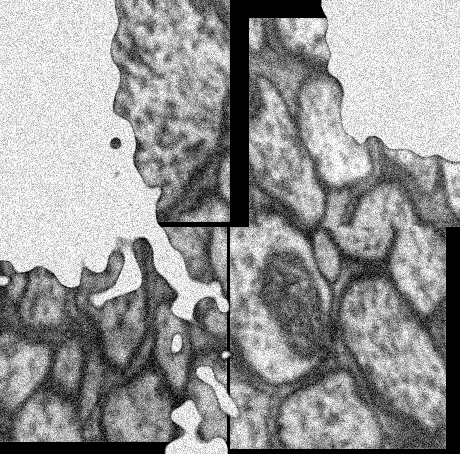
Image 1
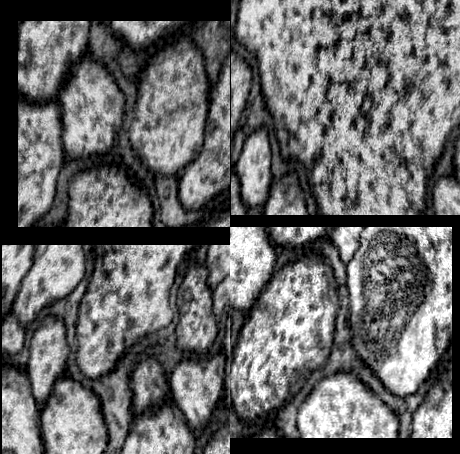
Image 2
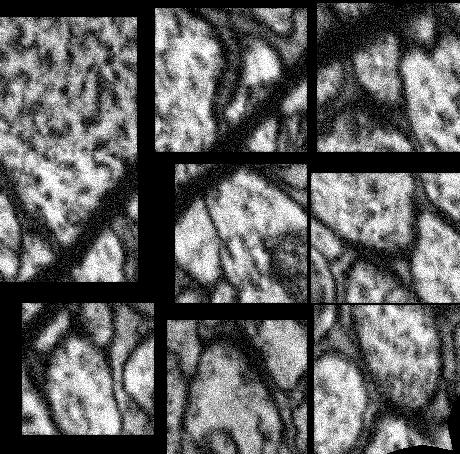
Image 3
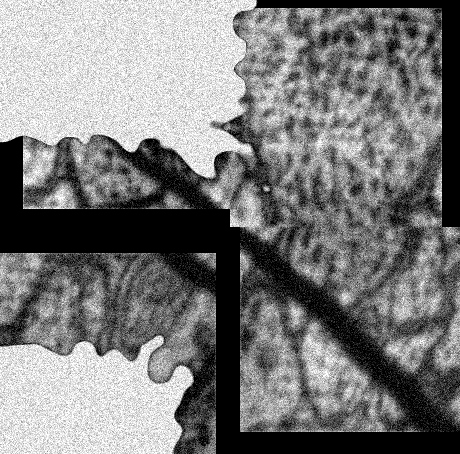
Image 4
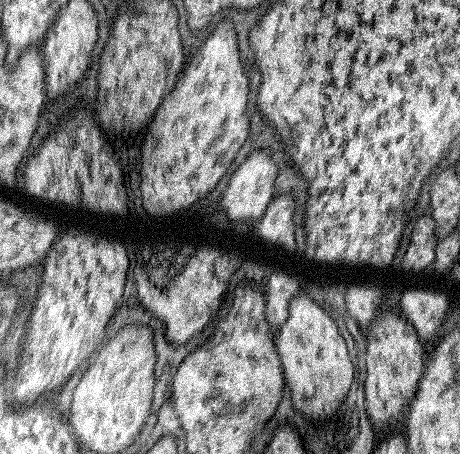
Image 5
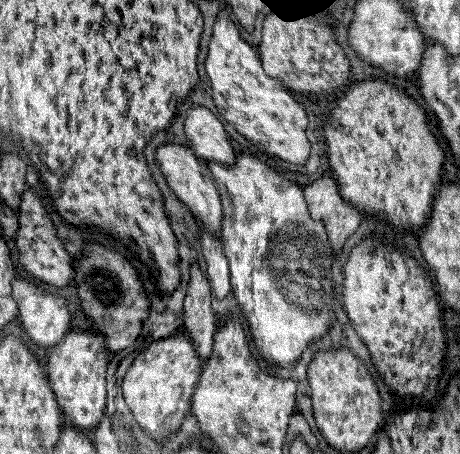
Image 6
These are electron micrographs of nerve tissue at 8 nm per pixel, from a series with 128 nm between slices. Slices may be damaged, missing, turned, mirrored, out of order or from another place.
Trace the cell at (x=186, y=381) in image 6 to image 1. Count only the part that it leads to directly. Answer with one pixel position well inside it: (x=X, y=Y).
(x=137, y=428)

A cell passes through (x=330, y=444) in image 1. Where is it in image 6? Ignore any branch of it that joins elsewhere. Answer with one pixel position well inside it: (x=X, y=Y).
(x=346, y=408)

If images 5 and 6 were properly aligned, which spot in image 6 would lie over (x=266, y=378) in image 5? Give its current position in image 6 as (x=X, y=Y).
(x=208, y=408)

